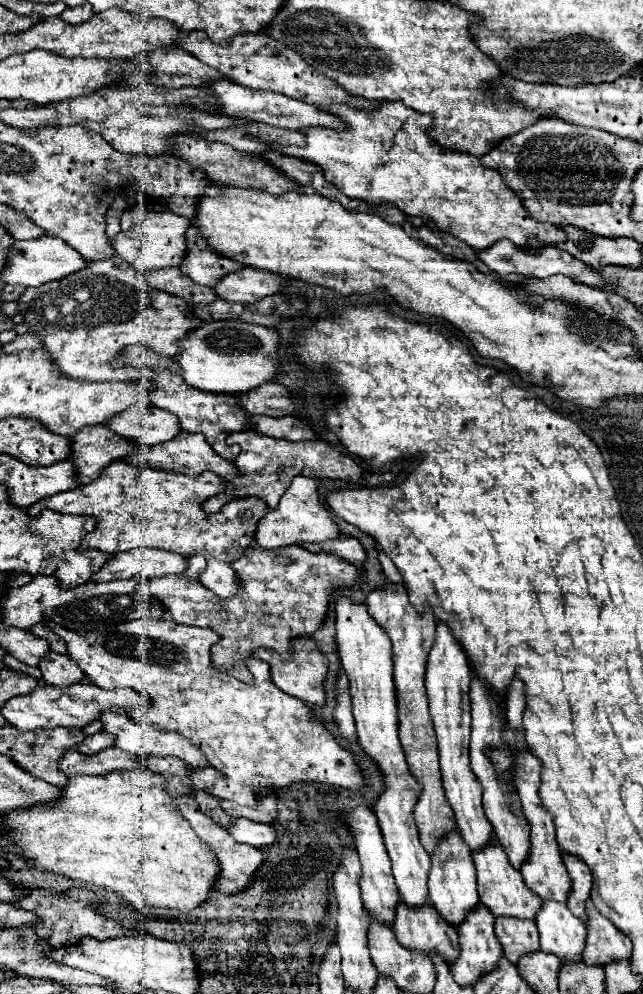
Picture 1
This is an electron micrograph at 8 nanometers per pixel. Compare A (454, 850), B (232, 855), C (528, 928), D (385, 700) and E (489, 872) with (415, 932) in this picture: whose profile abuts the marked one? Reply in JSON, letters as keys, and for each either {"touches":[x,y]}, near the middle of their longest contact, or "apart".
{"A":{"touches":[441,916]},"B":"apart","C":"apart","D":{"touches":[413,906]},"E":"apart"}

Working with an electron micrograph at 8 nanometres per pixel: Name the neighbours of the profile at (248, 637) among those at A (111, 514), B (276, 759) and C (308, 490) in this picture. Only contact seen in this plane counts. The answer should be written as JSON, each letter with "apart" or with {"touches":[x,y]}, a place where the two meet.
{"A":{"touches":[236,576]},"B":{"touches":[211,652]},"C":{"touches":[267,548]}}

